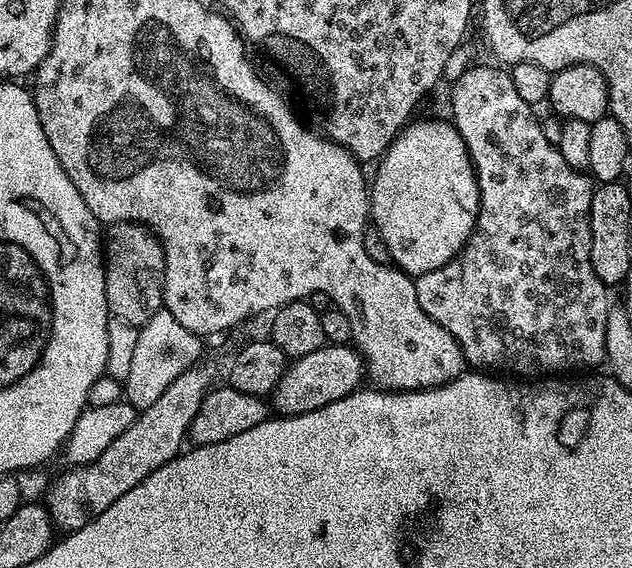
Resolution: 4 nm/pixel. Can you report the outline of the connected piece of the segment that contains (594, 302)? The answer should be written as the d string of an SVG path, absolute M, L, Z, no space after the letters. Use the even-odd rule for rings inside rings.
M478 62L464 71L458 81L451 83L449 119L454 129L464 138L474 173L478 175L478 217L474 223L474 232L468 238L465 248L458 255L453 256L447 264L436 270L426 272L414 280L416 298L420 298L420 306L432 322L440 322L452 338L461 346L466 356L467 365L477 366L482 370L498 370L507 368L507 373L517 374L522 378L538 378L543 374L574 374L579 370L594 370L598 363L606 359L605 327L612 307L608 293L608 285L596 278L596 270L592 270L592 230L590 229L590 207L592 194L596 184L585 171L568 166L564 162L564 154L560 154L557 144L548 142L541 130L542 121L534 117L535 109L520 94L516 94L516 86L512 86L512 78L505 67L489 68L483 62Z

